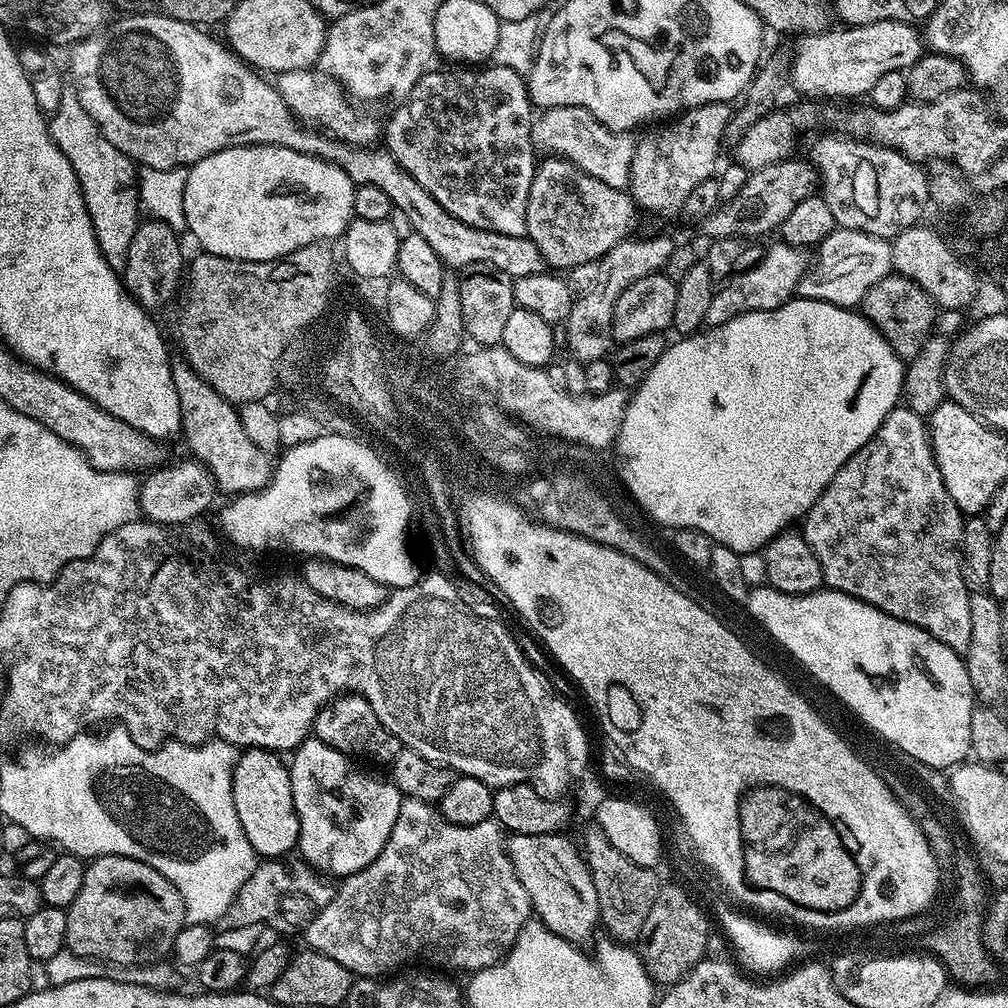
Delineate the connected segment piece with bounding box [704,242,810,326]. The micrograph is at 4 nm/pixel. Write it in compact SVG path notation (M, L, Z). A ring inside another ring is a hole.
M776 242L773 248L769 247L765 251L764 257L753 268L747 268L745 272L731 277L717 291L710 302L710 310L706 313L705 325L724 324L744 312L774 312L778 306L789 303L797 295L796 284L810 267L808 255L803 248Z

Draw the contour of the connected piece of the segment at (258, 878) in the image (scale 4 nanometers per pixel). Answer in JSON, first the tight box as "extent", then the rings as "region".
{"extent":[218,858,334,932],"region":[[[268,858],[257,863],[254,874],[238,890],[236,900],[228,907],[218,924],[224,928],[252,928],[255,924],[269,924],[280,932],[303,929],[332,901],[334,884],[309,864],[283,864],[280,858]]]}

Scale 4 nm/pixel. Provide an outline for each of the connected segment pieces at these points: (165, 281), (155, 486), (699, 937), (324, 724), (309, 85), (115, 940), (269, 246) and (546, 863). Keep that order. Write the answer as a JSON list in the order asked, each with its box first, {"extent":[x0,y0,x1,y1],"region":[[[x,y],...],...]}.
[{"extent":[122,218,186,310],"region":[[[159,218],[145,219],[136,227],[134,242],[130,242],[130,254],[122,269],[122,283],[129,296],[133,296],[145,310],[160,308],[172,296],[176,282],[181,281],[186,268],[186,256],[180,253],[177,229],[171,228]]]},{"extent":[139,458,218,524],"region":[[[195,458],[187,459],[180,460],[177,464],[165,463],[149,471],[145,480],[139,481],[139,515],[143,519],[150,520],[153,524],[184,524],[203,517],[202,514],[211,506],[212,499],[218,496],[216,479],[209,474],[205,464]]]},{"extent":[636,884,710,986],"region":[[[676,884],[661,885],[658,898],[650,908],[636,944],[640,961],[648,976],[653,983],[664,984],[663,986],[676,984],[692,971],[694,965],[703,960],[710,933],[710,920],[705,909],[683,885]]]},{"extent":[312,694,402,766],"region":[[[341,694],[331,704],[325,704],[324,709],[316,715],[312,732],[315,739],[338,750],[343,756],[355,758],[357,761],[373,760],[374,763],[384,766],[391,765],[392,760],[398,758],[402,747],[400,740],[390,734],[386,726],[382,726],[368,699],[355,694]]]},{"extent":[274,68,377,146],"region":[[[307,68],[282,72],[275,77],[274,83],[293,116],[307,127],[342,140],[346,144],[372,146],[377,143],[375,122],[368,116],[359,116],[356,113],[357,105],[344,89],[336,81],[329,80],[323,72]]]},{"extent":[65,856,186,966],"region":[[[98,856],[89,859],[84,869],[82,890],[78,890],[78,898],[74,898],[66,911],[65,948],[79,956],[86,956],[89,960],[107,962],[112,966],[148,962],[157,954],[167,953],[178,930],[186,923],[184,903],[176,887],[162,874],[158,874],[154,866],[129,856]]]},{"extent":[184,144,354,261],"region":[[[254,144],[243,148],[224,148],[221,152],[215,152],[204,156],[197,164],[187,169],[186,190],[184,191],[184,222],[187,231],[192,231],[192,236],[200,240],[200,248],[205,252],[213,252],[226,258],[238,258],[239,260],[270,260],[279,261],[286,258],[292,252],[297,252],[302,246],[332,242],[332,239],[343,237],[348,224],[354,218],[352,207],[354,206],[354,185],[352,179],[344,173],[336,164],[330,164],[327,160],[321,160],[315,156],[307,156],[304,152],[295,152],[289,148],[282,148],[274,144]]]},{"extent":[506,832,600,945],"region":[[[556,832],[546,834],[512,834],[507,837],[506,847],[508,857],[522,882],[526,886],[526,894],[532,903],[535,919],[541,920],[554,934],[558,934],[571,944],[583,945],[583,940],[592,936],[592,931],[600,924],[600,911],[598,910],[598,894],[594,890],[592,874],[584,863],[583,855],[567,840]]]}]

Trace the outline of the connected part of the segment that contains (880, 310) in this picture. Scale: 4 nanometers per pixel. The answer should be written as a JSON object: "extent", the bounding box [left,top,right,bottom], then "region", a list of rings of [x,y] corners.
{"extent":[862,274,938,362],"region":[[[890,274],[870,286],[870,290],[866,290],[862,301],[862,314],[872,323],[873,328],[877,328],[884,335],[886,342],[890,342],[901,360],[907,362],[923,350],[933,335],[932,323],[936,320],[938,309],[932,303],[932,297],[927,296],[915,282],[905,276]]]}

